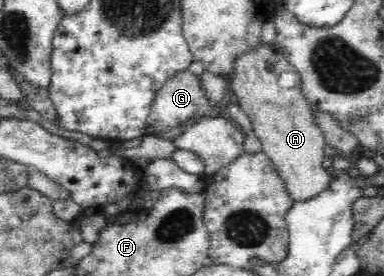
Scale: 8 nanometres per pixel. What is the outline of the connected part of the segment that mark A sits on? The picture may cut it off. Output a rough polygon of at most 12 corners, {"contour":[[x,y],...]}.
{"contour":[[267,46],[229,89],[293,202],[325,192],[327,144],[295,67]]}

